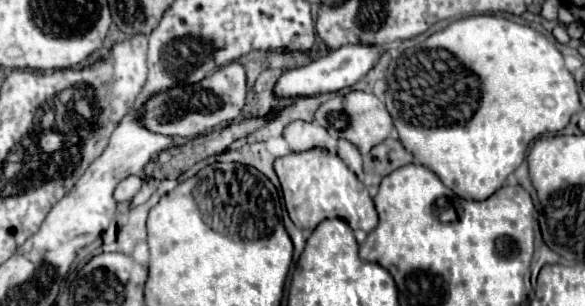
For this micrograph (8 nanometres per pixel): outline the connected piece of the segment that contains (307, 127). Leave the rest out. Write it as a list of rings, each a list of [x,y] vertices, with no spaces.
[[[296,120],[286,126],[284,138],[288,140],[292,152],[306,152],[312,148],[326,148],[330,136],[318,122]]]

